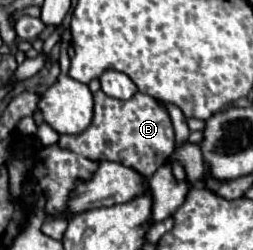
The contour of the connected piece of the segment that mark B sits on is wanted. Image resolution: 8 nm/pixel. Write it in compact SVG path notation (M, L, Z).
M98 90L94 92L94 120L90 128L78 136L62 134L58 146L78 152L92 162L118 162L138 172L144 180L150 180L174 152L174 128L168 112L154 98L136 92L130 100L116 100Z

